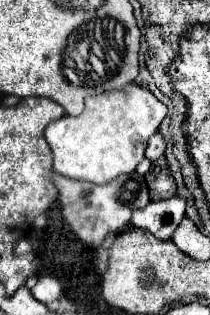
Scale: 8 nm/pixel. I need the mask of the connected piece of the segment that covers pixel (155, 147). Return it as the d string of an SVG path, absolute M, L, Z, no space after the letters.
M156 132L156 134L154 134L150 140L148 140L146 158L148 158L150 162L154 162L154 160L158 160L158 158L162 158L162 156L164 156L164 150L166 150L166 144L164 144L162 136Z

